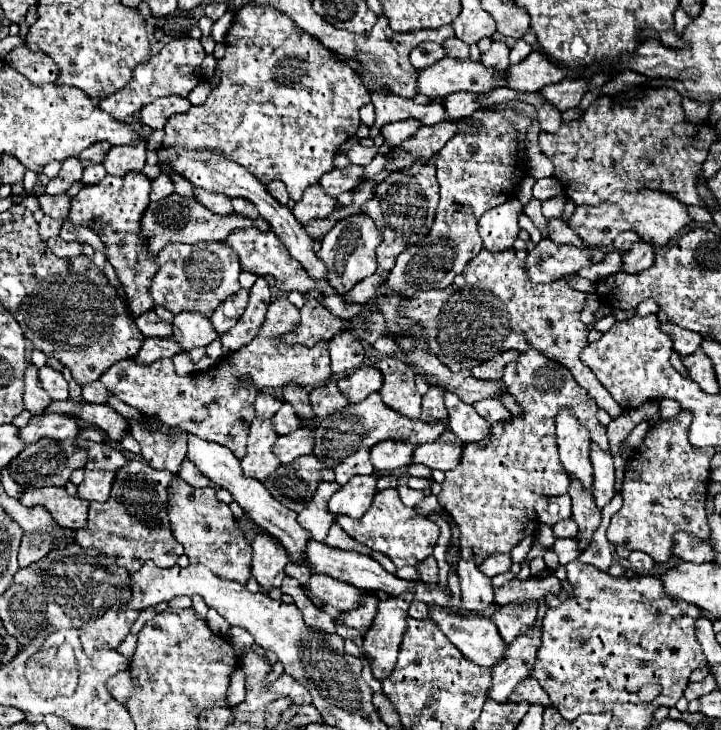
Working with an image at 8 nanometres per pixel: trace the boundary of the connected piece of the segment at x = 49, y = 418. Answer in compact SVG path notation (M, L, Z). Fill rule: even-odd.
M41 415L41 417L31 417L29 423L19 429L19 439L23 443L35 443L37 439L51 437L51 439L75 439L77 437L77 421L69 415Z

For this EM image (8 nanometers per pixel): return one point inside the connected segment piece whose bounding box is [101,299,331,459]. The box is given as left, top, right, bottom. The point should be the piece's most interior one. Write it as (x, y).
(217, 404)

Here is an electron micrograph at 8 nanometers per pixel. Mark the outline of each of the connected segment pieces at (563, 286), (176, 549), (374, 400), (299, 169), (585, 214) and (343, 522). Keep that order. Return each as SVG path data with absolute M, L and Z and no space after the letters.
M487 249L469 261L469 271L455 277L447 289L431 289L415 293L409 301L401 297L379 297L379 309L387 321L387 335L419 333L419 327L429 335L431 351L451 371L471 369L495 355L517 349L537 349L545 357L565 365L575 381L597 401L597 407L605 409L613 419L623 413L613 401L611 393L597 381L593 371L581 365L581 351L587 343L587 325L581 323L579 311L583 309L585 293L575 291L565 279L557 279L547 285L533 285L527 281L523 263L513 249L491 255Z
M131 459L121 471L117 471L109 501L91 503L89 523L87 527L75 531L75 543L83 549L97 549L129 573L141 569L141 565L149 559L161 567L177 565L177 559L183 555L183 547L173 537L169 509L165 509L169 501L169 481L173 479L177 479L175 473L157 471L143 461Z
M371 393L365 401L361 401L357 405L347 405L345 409L341 409L339 413L335 413L327 419L319 419L319 425L313 431L313 435L315 435L313 455L321 457L321 463L329 465L333 469L345 457L355 453L359 447L369 449L375 443L387 441L387 439L397 439L397 441L405 441L411 445L421 445L421 443L435 441L445 429L447 429L447 423L425 423L421 419L411 421L411 419L395 413L393 409L389 409L381 401L379 393Z
M249 3L249 5L241 7L239 11L235 11L233 27L229 29L229 33L227 33L227 37L225 37L225 55L217 61L217 69L219 69L219 73L221 73L219 85L213 87L211 95L207 97L207 101L205 101L203 105L191 105L191 109L189 109L187 113L177 113L177 115L173 115L173 117L167 121L163 145L181 145L181 147L185 147L185 149L199 149L199 151L207 151L207 149L219 151L223 157L229 157L229 161L235 161L235 163L243 165L243 167L245 167L249 173L253 173L263 185L271 183L273 179L281 179L281 181L285 183L285 187L287 187L291 199L295 199L295 201L301 199L301 195L303 195L303 191L305 191L307 187L317 185L319 179L321 179L321 175L329 173L329 171L335 167L335 165L333 165L333 159L335 159L335 155L337 155L337 147L341 147L343 143L347 143L347 141L355 135L355 131L357 131L357 127L359 127L359 123L361 123L361 119L359 119L359 107L363 107L363 105L367 105L367 103L371 101L367 89L361 85L359 75L357 75L349 65L345 65L345 61L333 59L333 57L327 53L327 49L321 45L319 39L311 37L311 35L305 33L301 27L297 27L295 21L289 19L285 13L281 13L281 11L273 9L273 7L257 5L257 3Z
M643 189L637 193L615 191L611 203L601 203L597 207L579 205L579 207L575 207L567 225L573 227L573 231L577 235L581 235L587 245L609 247L615 241L615 237L623 231L635 231L643 241L651 241L655 245L667 245L669 239L677 231L681 231L689 221L691 221L691 217L687 215L687 207L679 199L659 193L659 191Z
M397 489L379 491L373 499L373 505L367 509L367 513L361 519L337 517L335 521L349 537L359 541L361 545L371 547L373 551L387 555L397 567L417 565L425 557L433 555L433 547L439 539L439 527L427 517L419 517L413 507L405 507L399 499Z

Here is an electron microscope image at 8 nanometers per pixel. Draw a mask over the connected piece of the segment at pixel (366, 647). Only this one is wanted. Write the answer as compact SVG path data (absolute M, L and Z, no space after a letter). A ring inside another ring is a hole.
M413 591L381 601L373 625L369 633L363 637L361 649L363 653L367 653L371 673L377 681L383 681L395 669L411 601L413 601Z

